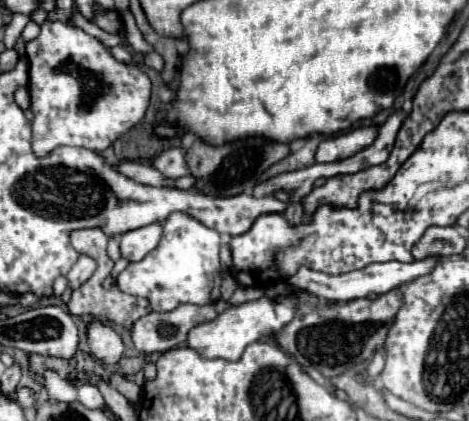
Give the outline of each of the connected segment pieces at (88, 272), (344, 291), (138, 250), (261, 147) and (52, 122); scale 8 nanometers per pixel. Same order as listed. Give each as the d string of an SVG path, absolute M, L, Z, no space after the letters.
M80 256L78 262L76 262L76 266L66 276L68 278L68 288L76 290L82 284L86 284L86 280L92 276L94 270L96 270L96 262L92 258L88 258L88 256Z
M426 258L426 260L420 260L420 262L408 262L408 264L404 264L404 262L368 264L362 270L354 270L354 272L348 272L348 274L340 274L340 276L332 276L332 274L324 274L324 272L300 266L296 274L286 278L286 282L290 286L294 286L294 288L302 288L302 290L306 290L306 292L310 292L310 294L314 294L318 298L324 298L324 300L348 302L348 300L354 300L354 298L364 298L370 292L386 294L386 292L394 290L400 284L408 284L412 278L428 274L428 270L432 270L432 266L436 266L436 262L438 262L438 258Z
M154 222L150 226L144 226L140 230L130 230L128 234L120 236L120 252L122 258L130 262L142 260L146 254L150 254L162 238L162 224Z
M248 136L244 140L232 140L222 146L206 144L204 140L196 140L192 148L186 152L190 174L200 178L196 184L204 194L216 196L234 196L234 194L250 194L256 180L268 170L272 164L280 162L290 154L290 144L282 144L264 136Z
M44 22L42 24L42 30L38 34L38 38L26 42L26 58L30 60L30 84L28 84L28 90L30 90L30 98L32 98L32 104L30 104L30 110L34 114L34 122L32 122L32 150L38 158L44 158L48 156L52 150L56 150L58 146L80 146L80 148L88 148L88 150L96 150L96 152L102 152L106 150L108 146L114 144L114 140L118 140L124 132L128 132L132 126L140 124L142 118L146 116L146 110L148 110L148 104L150 104L150 90L152 90L152 84L150 84L150 78L138 68L138 66L126 66L122 62L118 62L112 54L108 54L106 46L96 40L94 36L86 34L84 30L80 30L78 26L70 26L70 24L64 24L64 22Z

